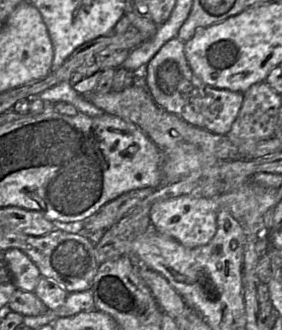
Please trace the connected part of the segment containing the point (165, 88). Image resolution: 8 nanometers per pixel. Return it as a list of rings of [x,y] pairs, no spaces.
[[[177,37],[168,40],[145,66],[146,87],[154,102],[163,110],[174,114],[188,124],[217,135],[227,135],[244,100],[244,93],[218,89],[205,84],[191,70],[184,54],[184,44]]]

